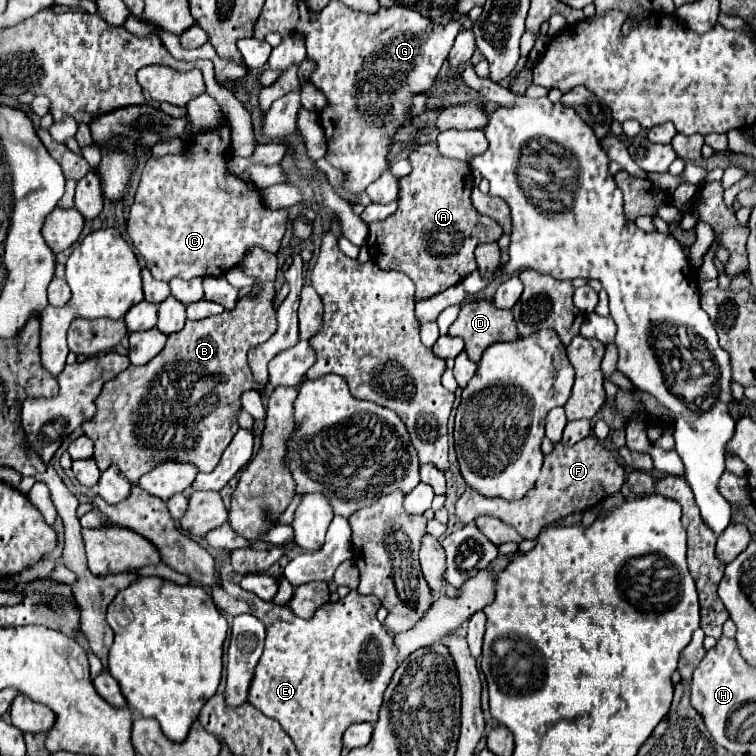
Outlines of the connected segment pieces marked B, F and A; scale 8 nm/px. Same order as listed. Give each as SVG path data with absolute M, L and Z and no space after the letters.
M251 247L245 253L239 269L255 279L253 287L261 289L257 295L239 297L235 309L223 311L221 315L187 321L179 333L169 335L167 345L155 359L139 367L129 365L103 385L97 399L95 417L83 423L83 433L95 443L95 461L101 471L105 471L109 465L117 465L131 483L137 483L141 475L149 473L157 463L163 461L193 463L201 473L209 473L219 463L221 453L227 449L235 431L239 429L237 411L241 409L241 393L247 389L257 389L247 365L247 351L259 343L265 343L275 333L275 309L271 307L277 273L275 253L263 251L261 247Z
M589 435L571 447L557 443L553 453L545 457L535 487L523 499L519 501L487 499L477 491L467 489L461 495L461 499L455 503L455 515L459 517L461 523L473 523L477 517L483 515L497 517L503 523L515 527L523 539L533 539L539 535L543 525L549 525L569 513L595 507L607 495L617 493L621 485L623 485L623 465L619 463L617 455L611 449L605 449L595 439L595 435Z
M437 143L419 145L411 155L411 173L399 179L397 211L369 225L367 249L371 259L385 271L403 271L417 285L415 299L433 297L463 281L477 269L473 251L483 243L495 243L503 229L475 211L471 203L471 167L439 153Z

